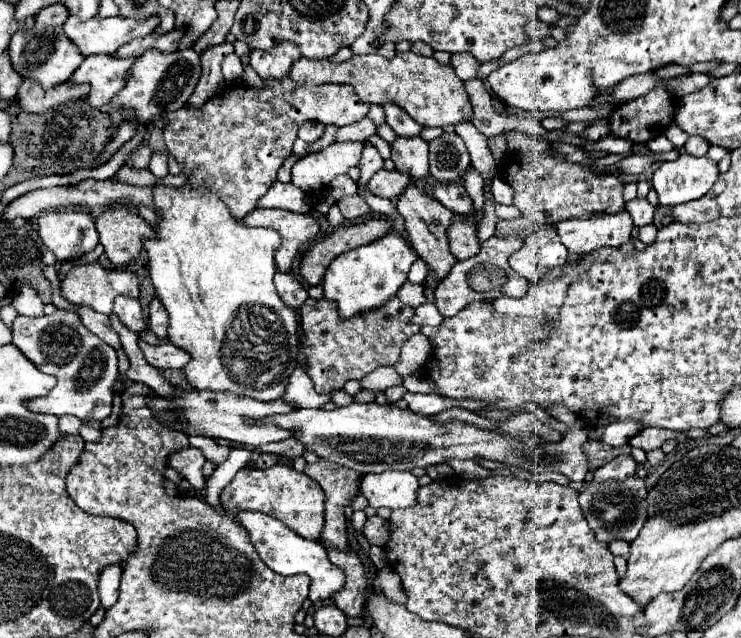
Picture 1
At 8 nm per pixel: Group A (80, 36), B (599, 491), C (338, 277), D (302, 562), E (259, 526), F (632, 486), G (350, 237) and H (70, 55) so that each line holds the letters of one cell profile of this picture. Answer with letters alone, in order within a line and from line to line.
A
B F
C
D E
G
H

